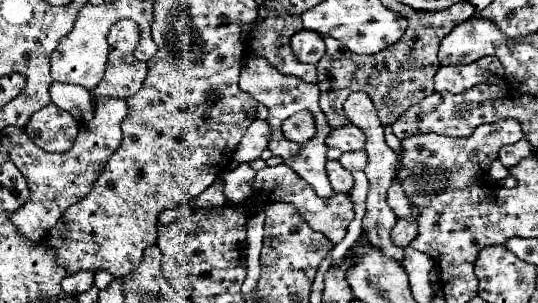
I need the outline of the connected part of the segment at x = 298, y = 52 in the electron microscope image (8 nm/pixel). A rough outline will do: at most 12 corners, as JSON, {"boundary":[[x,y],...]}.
{"boundary":[[312,30],[290,38],[290,48],[300,62],[318,64],[324,42]]}

